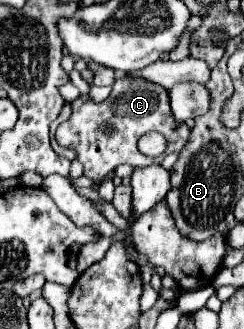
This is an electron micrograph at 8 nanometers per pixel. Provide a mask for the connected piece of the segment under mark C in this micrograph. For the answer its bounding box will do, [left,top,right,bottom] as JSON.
[56,76,190,182]

